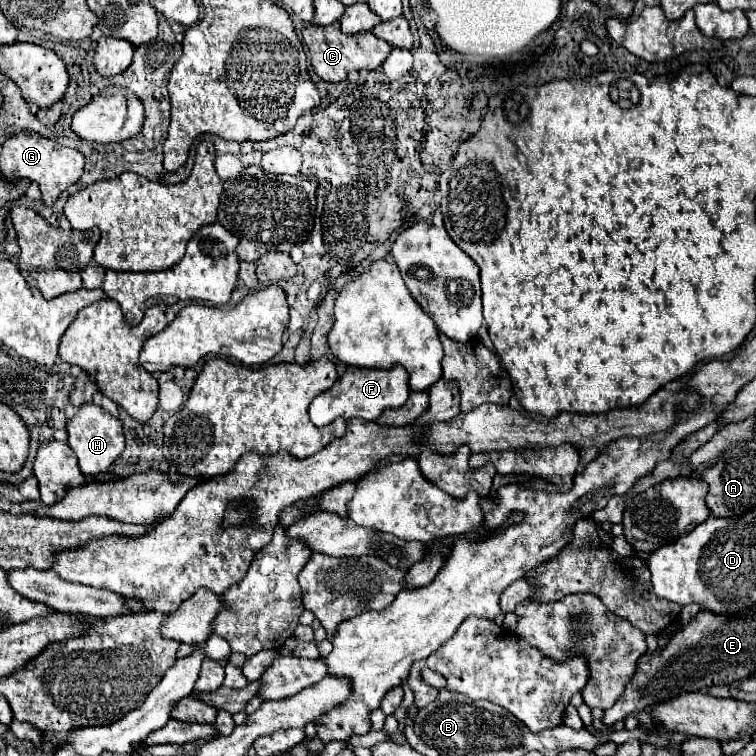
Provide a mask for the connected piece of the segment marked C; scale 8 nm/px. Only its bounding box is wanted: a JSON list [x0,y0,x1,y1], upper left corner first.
[302,24,392,82]

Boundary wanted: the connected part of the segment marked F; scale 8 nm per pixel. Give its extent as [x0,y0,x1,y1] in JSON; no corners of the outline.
[308,366,410,428]

